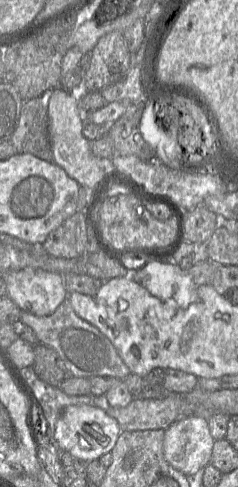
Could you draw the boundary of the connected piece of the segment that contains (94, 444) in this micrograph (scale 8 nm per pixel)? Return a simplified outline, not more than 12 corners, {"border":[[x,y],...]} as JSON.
{"border":[[99,407],[64,408],[58,446],[85,461],[111,452],[119,423]]}

